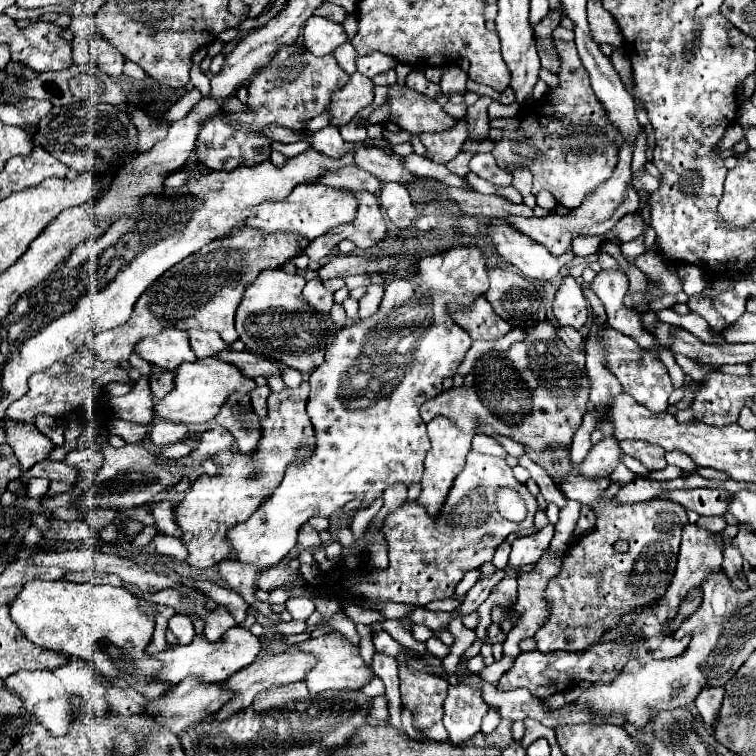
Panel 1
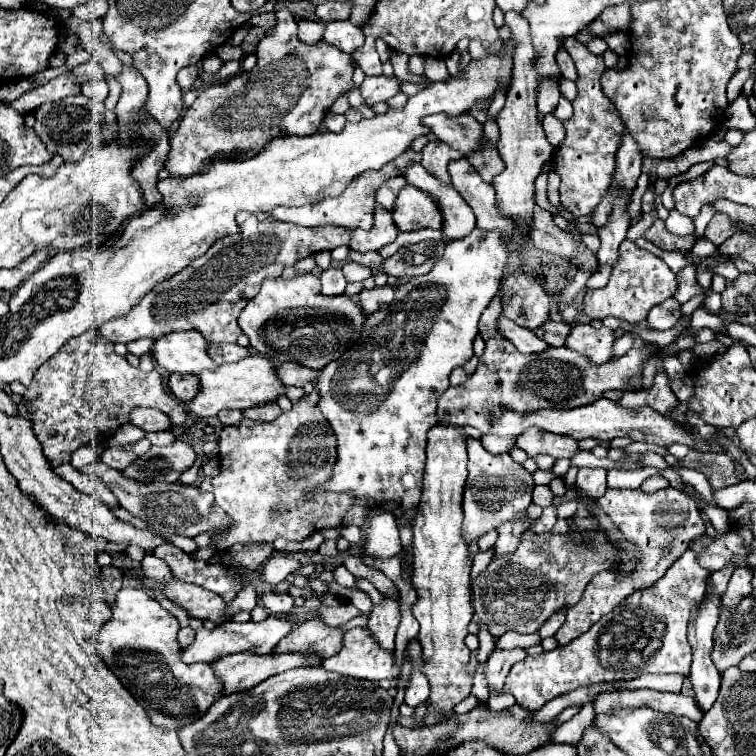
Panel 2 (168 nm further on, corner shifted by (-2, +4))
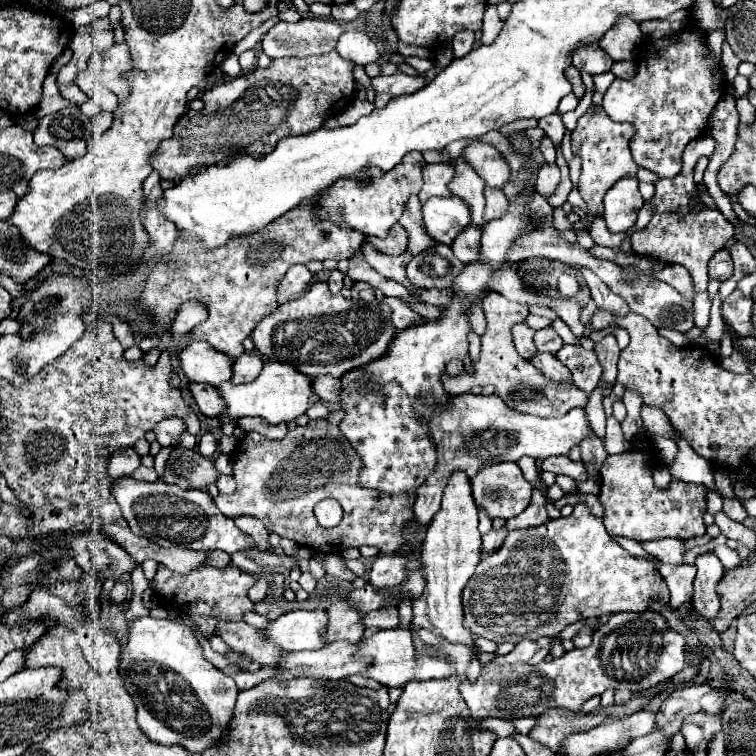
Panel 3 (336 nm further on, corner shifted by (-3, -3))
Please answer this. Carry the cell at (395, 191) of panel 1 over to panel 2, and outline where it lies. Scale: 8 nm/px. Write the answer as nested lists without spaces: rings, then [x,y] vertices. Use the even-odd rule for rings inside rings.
[[[405,185],[403,191],[399,191],[391,213],[399,231],[415,231],[423,227],[441,229],[443,221],[435,201],[411,185]]]

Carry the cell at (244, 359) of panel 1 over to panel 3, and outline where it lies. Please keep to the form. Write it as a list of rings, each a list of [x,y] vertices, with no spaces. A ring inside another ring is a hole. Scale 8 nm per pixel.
[[[320,376],[314,380],[314,390],[322,402],[340,404],[340,390],[342,390],[340,380],[336,380],[332,376]]]

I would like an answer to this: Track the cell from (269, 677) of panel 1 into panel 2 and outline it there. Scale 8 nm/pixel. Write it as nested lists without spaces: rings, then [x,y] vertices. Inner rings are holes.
[[[311,619],[301,623],[285,639],[281,639],[275,647],[275,653],[305,653],[327,659],[339,651],[341,637],[343,631],[335,627],[331,629],[317,619]]]

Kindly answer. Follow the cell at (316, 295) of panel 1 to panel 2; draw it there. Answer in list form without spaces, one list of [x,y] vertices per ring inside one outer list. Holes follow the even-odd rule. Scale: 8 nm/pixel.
[[[331,267],[331,269],[323,271],[319,279],[321,279],[321,293],[323,295],[343,295],[347,281],[345,281],[341,269]]]

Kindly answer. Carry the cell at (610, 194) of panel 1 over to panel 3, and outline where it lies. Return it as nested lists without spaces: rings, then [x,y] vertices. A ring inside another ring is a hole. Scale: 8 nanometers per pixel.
[[[708,134],[694,138],[686,146],[682,156],[684,159],[682,172],[676,178],[670,178],[670,180],[662,178],[656,182],[656,194],[646,202],[648,206],[652,206],[654,215],[648,225],[642,229],[642,232],[636,232],[632,236],[632,250],[638,256],[656,258],[656,260],[666,262],[666,264],[680,264],[690,272],[692,282],[694,282],[694,306],[696,306],[694,322],[700,330],[704,330],[708,326],[708,320],[710,320],[708,262],[734,236],[734,226],[724,218],[724,214],[720,210],[712,210],[704,204],[700,204],[696,212],[692,212],[692,208],[690,208],[692,200],[698,198],[696,182],[692,180],[694,166],[696,166],[700,156],[710,156],[712,150],[714,150],[714,138]],[[682,246],[690,246],[690,248],[682,248]]]

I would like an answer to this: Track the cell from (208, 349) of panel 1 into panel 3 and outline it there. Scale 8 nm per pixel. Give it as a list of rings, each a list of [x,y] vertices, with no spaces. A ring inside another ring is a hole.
[[[242,354],[240,358],[236,358],[234,362],[234,376],[232,376],[232,382],[234,384],[246,384],[246,382],[252,382],[260,372],[262,372],[262,366],[264,366],[264,360],[256,354]]]

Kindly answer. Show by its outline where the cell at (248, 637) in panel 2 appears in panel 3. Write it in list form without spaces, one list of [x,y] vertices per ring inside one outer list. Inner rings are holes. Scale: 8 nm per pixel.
[[[294,610],[274,620],[264,636],[280,644],[286,652],[318,650],[324,642],[324,630],[328,624],[326,610]]]

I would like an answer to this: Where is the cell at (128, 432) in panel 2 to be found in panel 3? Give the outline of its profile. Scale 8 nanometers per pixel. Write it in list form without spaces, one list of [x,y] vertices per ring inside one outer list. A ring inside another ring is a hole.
[[[128,448],[128,450],[115,452],[110,456],[107,475],[114,479],[118,477],[129,477],[138,466],[140,466],[140,456],[132,448]]]

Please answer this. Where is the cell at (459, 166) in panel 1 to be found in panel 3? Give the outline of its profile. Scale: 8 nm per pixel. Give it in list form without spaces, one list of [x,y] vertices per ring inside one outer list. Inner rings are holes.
[[[460,156],[456,160],[456,176],[454,180],[448,184],[448,188],[452,190],[454,196],[460,196],[472,210],[472,224],[474,226],[484,226],[484,180],[464,162],[464,158]]]

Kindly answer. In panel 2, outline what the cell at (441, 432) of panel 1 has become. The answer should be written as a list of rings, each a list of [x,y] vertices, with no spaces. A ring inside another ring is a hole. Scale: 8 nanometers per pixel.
[[[435,425],[429,431],[427,441],[427,467],[425,467],[425,479],[423,479],[423,493],[421,503],[417,507],[417,515],[413,521],[413,585],[417,591],[417,603],[413,605],[413,615],[421,625],[421,631],[417,635],[423,657],[425,657],[425,675],[431,683],[431,695],[429,695],[429,711],[427,711],[427,725],[437,723],[437,715],[443,715],[443,719],[451,717],[451,709],[455,703],[465,699],[471,693],[471,677],[465,673],[463,665],[469,661],[469,649],[465,647],[463,639],[467,637],[467,625],[471,623],[473,609],[469,603],[469,571],[471,563],[467,559],[469,551],[463,543],[461,535],[461,523],[463,523],[463,487],[467,479],[467,435],[461,427],[453,425]]]

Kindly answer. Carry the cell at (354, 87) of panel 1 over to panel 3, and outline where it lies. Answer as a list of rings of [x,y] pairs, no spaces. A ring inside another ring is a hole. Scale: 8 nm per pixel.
[[[396,72],[392,76],[376,76],[372,80],[372,86],[374,86],[376,94],[386,92],[392,98],[404,96],[404,94],[412,94],[412,92],[424,88],[424,84],[426,84],[424,74],[420,74],[420,76],[406,76],[402,72]]]

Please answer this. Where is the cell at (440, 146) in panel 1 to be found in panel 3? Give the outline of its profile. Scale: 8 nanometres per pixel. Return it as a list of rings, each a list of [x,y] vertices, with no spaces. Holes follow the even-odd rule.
[[[426,164],[422,176],[424,176],[424,186],[418,194],[420,202],[426,202],[432,196],[450,196],[448,182],[454,176],[452,164]]]

